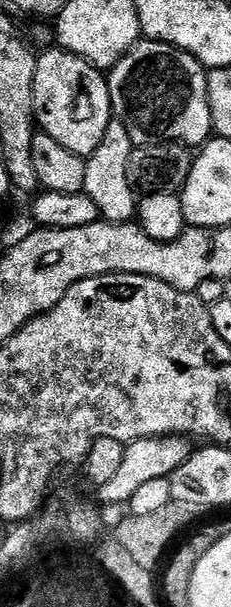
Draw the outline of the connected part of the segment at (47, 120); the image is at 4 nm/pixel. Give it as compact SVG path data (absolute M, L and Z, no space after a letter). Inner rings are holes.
M52 48L38 57L35 68L33 117L40 133L59 140L67 152L88 156L99 148L109 123L114 121L106 75L70 50Z

